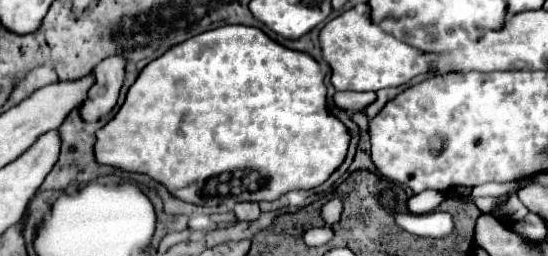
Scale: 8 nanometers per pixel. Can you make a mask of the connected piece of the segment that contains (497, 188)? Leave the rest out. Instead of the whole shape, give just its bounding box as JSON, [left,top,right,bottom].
[472,179,526,197]

